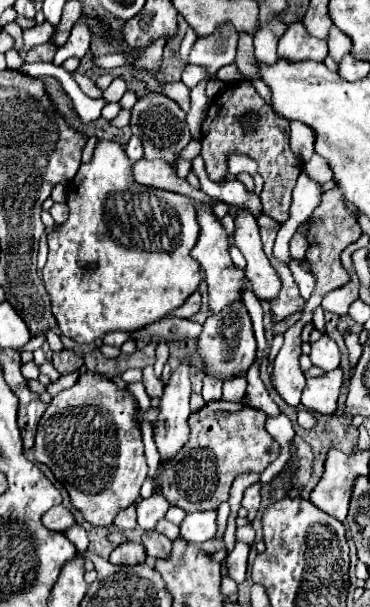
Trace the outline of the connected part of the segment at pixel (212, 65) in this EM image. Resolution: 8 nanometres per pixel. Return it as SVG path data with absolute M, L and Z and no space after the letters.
M228 22L222 28L216 28L210 36L204 36L200 40L196 40L196 44L192 46L190 52L190 64L200 64L206 66L208 76L204 78L204 82L208 82L208 78L214 76L214 72L220 66L232 64L236 58L236 49L238 43L238 32L236 28Z

